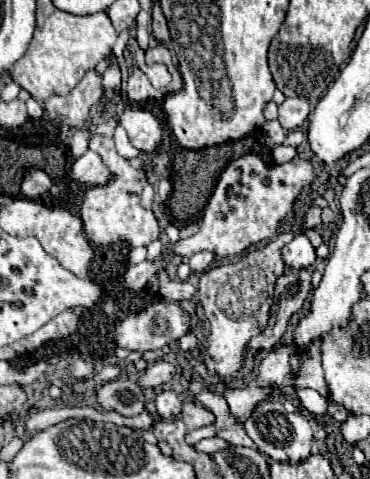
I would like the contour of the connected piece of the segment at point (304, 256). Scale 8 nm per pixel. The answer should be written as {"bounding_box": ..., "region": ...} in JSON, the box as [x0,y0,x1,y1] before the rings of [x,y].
{"bounding_box":[281,234,317,270],"region":[[[299,234],[289,244],[285,244],[281,250],[281,256],[283,256],[283,262],[295,270],[309,268],[317,258],[315,248],[311,246],[311,242],[307,240],[305,234]]]}

